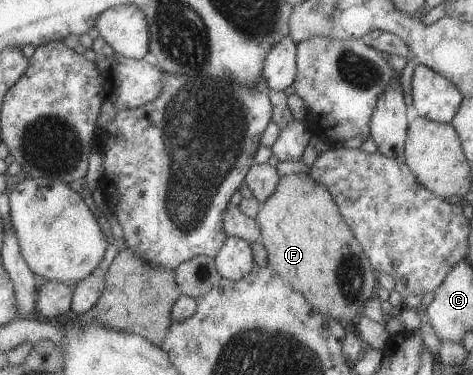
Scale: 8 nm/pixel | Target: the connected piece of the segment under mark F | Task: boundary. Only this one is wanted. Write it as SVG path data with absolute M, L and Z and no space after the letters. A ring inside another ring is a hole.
M307 173L280 176L275 192L262 202L256 221L261 229L260 242L268 252L268 262L273 270L296 291L301 292L312 308L326 319L335 319L348 328L355 328L358 318L376 301L378 274L367 262L365 252L345 224L327 188L315 182Z

